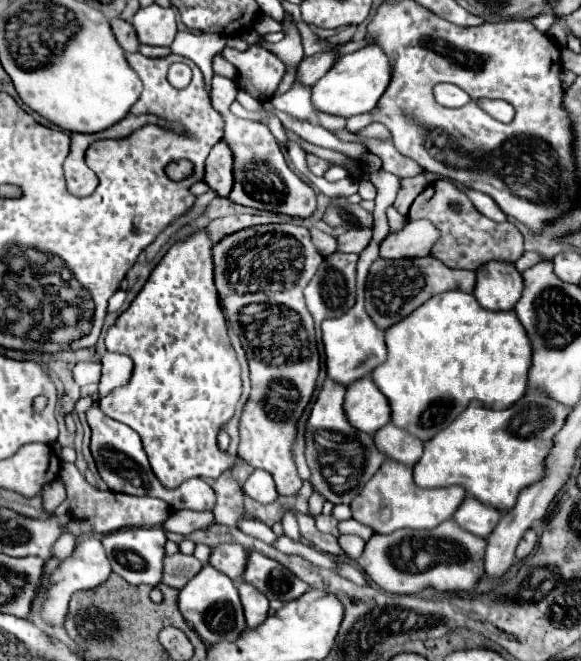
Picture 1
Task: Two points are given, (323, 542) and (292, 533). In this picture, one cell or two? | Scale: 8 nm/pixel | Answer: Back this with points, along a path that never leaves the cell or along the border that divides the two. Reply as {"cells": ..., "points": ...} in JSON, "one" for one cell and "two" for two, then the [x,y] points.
{"cells":"two","points":[[291,509],[294,516],[296,516],[296,520],[298,520],[298,526],[300,526],[300,532],[303,537]]}

